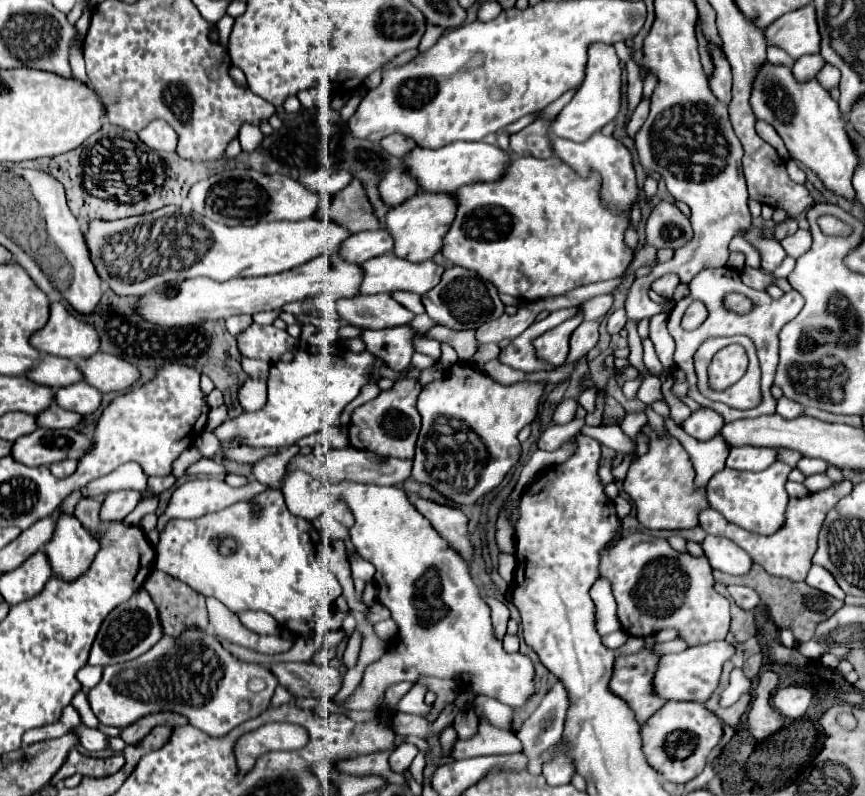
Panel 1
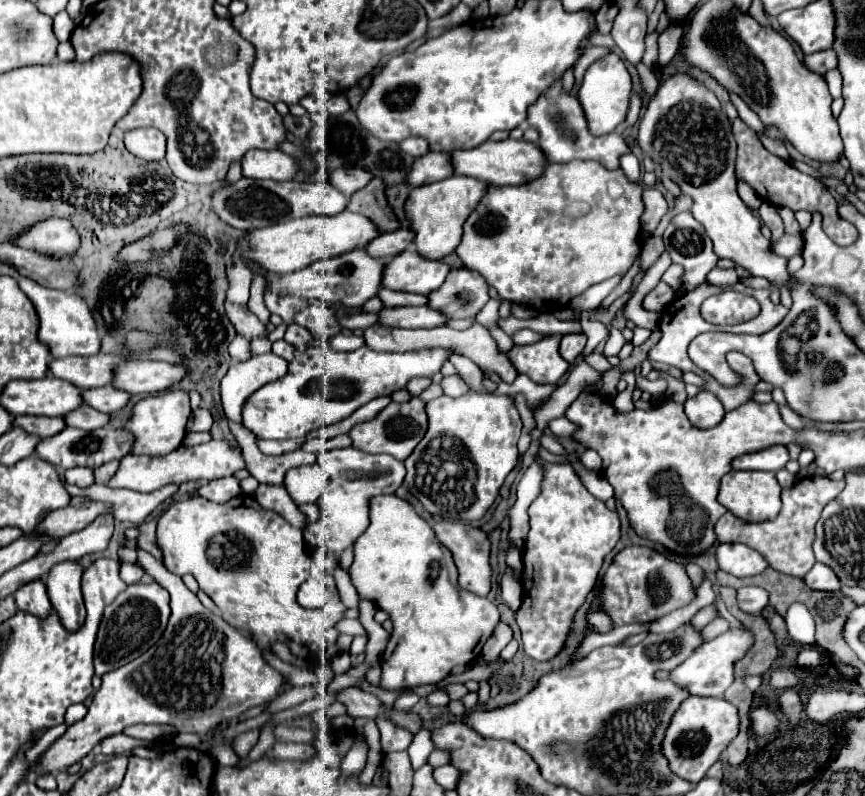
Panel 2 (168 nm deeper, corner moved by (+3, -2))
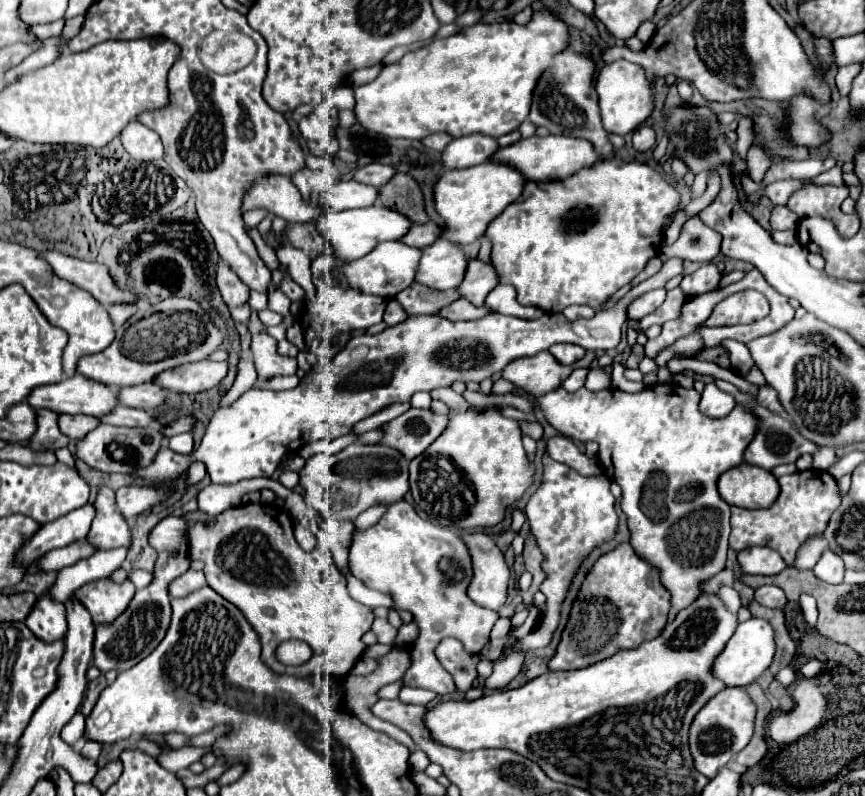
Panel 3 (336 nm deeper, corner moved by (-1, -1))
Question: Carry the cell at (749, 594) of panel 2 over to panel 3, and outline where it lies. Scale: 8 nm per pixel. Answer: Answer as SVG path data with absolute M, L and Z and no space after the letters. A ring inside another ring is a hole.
M760 586L754 592L754 600L766 608L784 608L786 596L778 586Z

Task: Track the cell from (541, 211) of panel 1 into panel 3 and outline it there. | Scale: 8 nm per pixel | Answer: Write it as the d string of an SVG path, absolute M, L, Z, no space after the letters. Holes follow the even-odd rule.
M610 158L564 180L526 182L520 198L488 224L484 236L492 244L490 258L500 282L516 288L520 304L538 306L550 314L562 312L570 304L598 308L610 294L630 284L646 262L658 254L662 224L678 210L678 202L678 192L648 164Z

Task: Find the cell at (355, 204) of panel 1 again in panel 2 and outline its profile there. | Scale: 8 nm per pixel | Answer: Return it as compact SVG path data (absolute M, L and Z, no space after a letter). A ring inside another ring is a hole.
M372 179L368 187L356 191L356 195L350 197L348 211L370 217L380 231L396 231L400 227L400 219L386 199L386 185L382 179Z

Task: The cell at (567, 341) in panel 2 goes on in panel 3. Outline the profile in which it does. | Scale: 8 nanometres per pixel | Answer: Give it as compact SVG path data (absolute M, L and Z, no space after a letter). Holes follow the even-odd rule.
M560 344L560 346L552 346L550 352L552 352L552 354L556 356L556 360L562 362L562 364L574 364L574 362L582 360L584 354L586 354L586 350L580 348L580 346L576 346L576 344Z

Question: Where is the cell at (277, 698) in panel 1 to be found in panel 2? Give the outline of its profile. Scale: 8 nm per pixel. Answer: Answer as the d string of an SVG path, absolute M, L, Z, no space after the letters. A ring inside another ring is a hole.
M260 728L240 734L233 741L233 749L240 758L245 758L256 745L260 735Z

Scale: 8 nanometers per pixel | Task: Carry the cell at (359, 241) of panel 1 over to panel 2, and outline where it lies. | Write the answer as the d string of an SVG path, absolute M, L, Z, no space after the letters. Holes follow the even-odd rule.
M396 229L392 233L382 233L366 249L368 249L368 253L372 257L392 259L400 251L408 249L412 245L412 241L414 241L414 231L410 231L410 229Z

